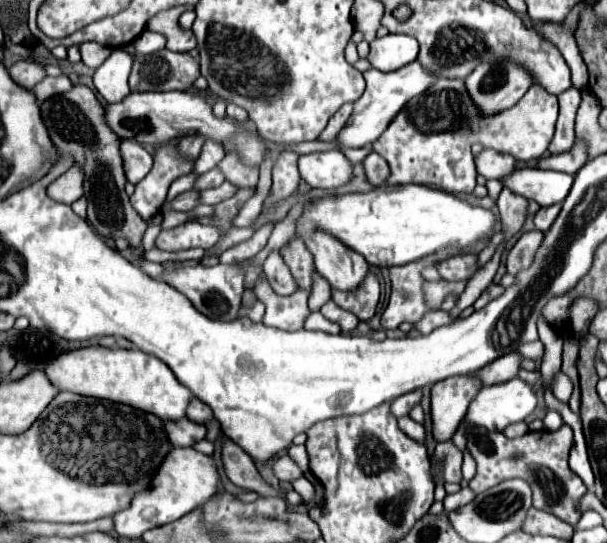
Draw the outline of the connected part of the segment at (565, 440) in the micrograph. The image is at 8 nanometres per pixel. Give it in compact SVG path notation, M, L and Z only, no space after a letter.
M564 425L558 431L536 431L526 433L518 439L508 439L502 433L490 433L486 429L470 429L468 449L478 463L478 473L470 481L474 493L482 493L500 481L520 477L530 483L534 495L534 507L556 515L558 519L576 527L580 519L578 503L586 495L586 485L582 479L570 471L568 453L572 447L572 429Z

